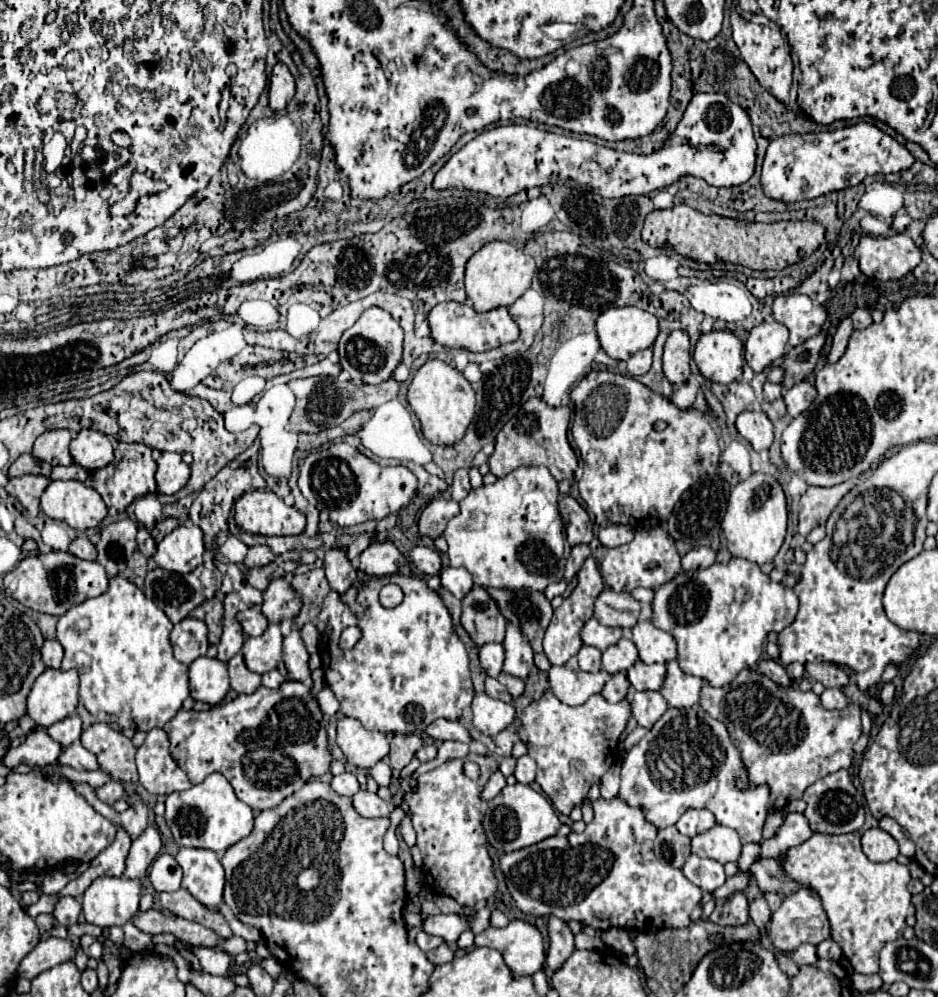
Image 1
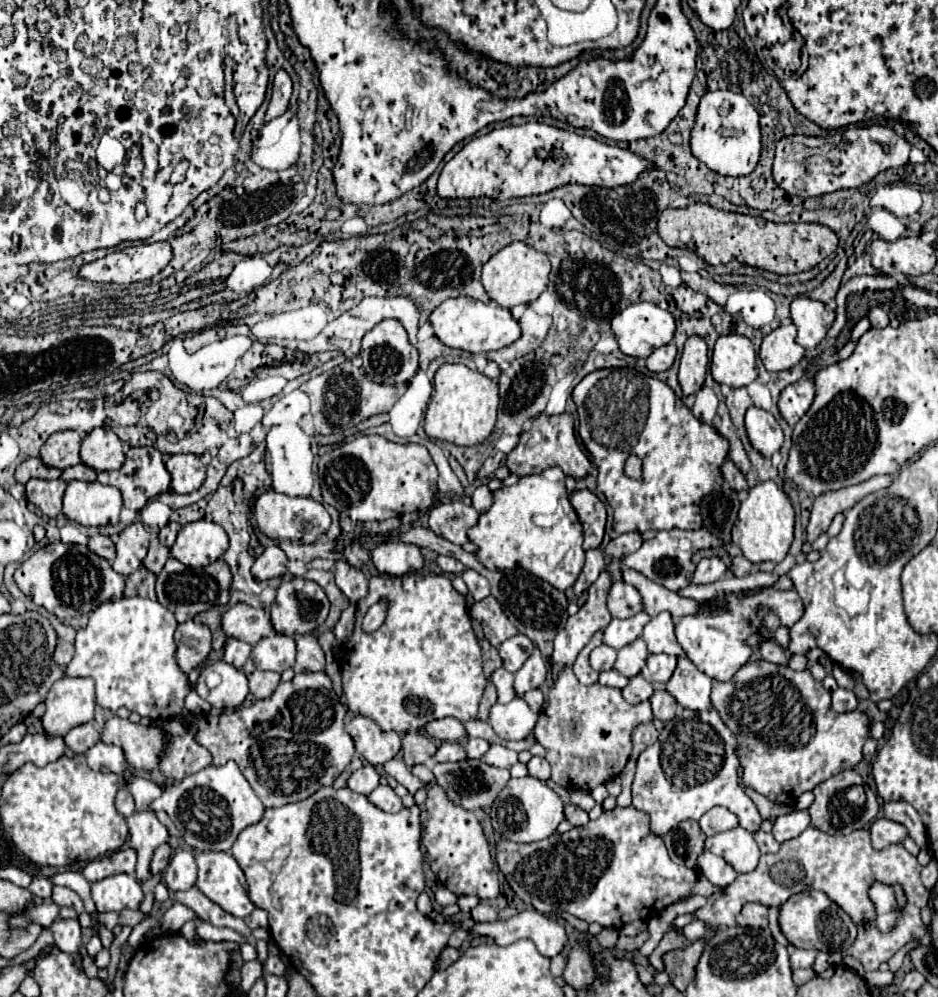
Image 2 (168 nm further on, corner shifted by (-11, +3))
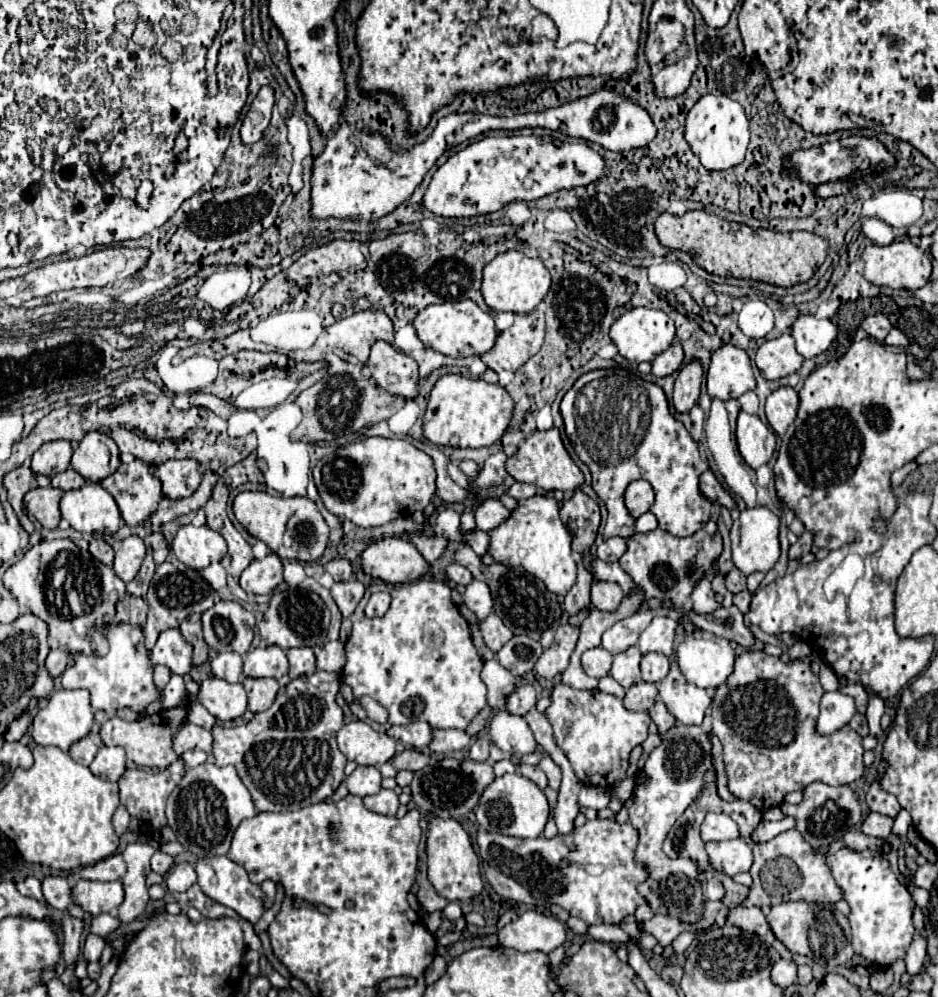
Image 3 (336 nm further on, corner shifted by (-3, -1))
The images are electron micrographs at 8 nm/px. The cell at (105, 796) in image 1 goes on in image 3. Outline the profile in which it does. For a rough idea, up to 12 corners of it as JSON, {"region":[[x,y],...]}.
{"region":[[120,804],[112,824],[118,836],[128,830],[130,814]]}

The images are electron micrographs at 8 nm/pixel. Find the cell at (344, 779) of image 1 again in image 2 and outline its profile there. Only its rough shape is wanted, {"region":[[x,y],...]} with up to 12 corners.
{"region":[[372,764],[356,770],[348,788],[370,794],[380,786],[380,774]]}

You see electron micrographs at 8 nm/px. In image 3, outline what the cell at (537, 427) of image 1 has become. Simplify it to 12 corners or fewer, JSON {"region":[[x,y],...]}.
{"region":[[558,428],[536,430],[506,460],[516,482],[576,490],[582,470]]}

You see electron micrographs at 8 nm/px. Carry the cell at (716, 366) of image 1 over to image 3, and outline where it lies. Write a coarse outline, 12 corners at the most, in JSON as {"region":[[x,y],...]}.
{"region":[[734,344],[712,354],[708,394],[720,400],[754,390],[746,350]]}

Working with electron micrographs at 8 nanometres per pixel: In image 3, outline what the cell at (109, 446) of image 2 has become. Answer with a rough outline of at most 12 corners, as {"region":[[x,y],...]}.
{"region":[[88,432],[74,450],[72,468],[100,482],[120,466],[112,438]]}

